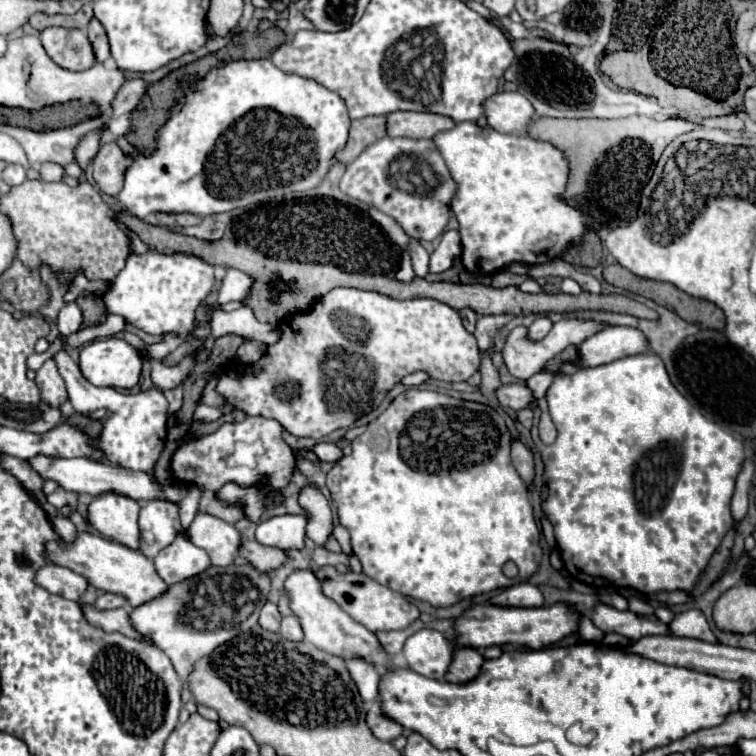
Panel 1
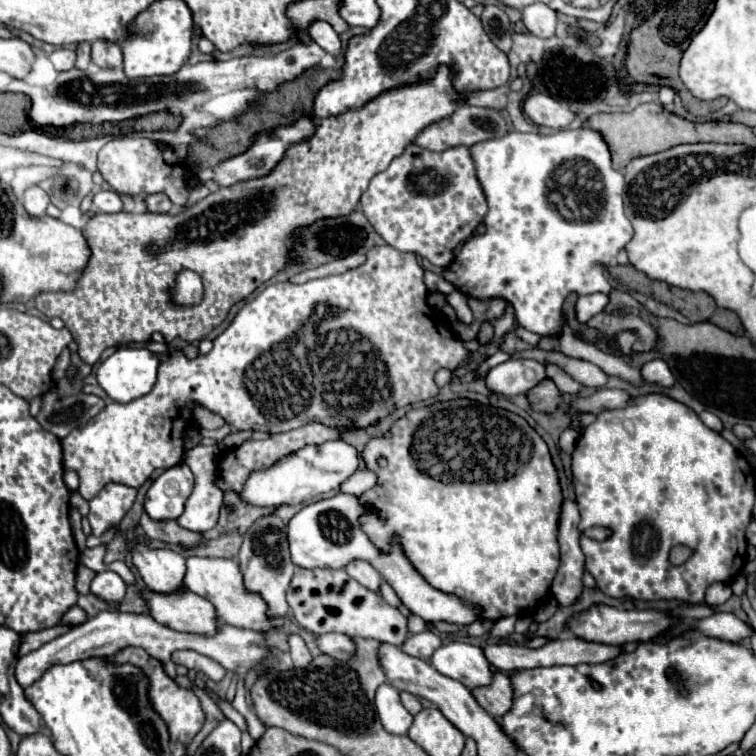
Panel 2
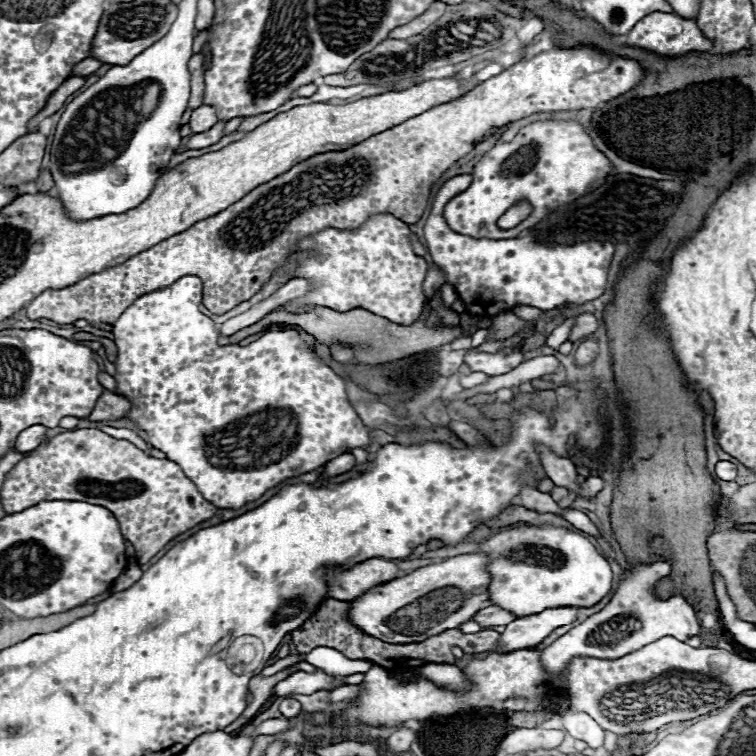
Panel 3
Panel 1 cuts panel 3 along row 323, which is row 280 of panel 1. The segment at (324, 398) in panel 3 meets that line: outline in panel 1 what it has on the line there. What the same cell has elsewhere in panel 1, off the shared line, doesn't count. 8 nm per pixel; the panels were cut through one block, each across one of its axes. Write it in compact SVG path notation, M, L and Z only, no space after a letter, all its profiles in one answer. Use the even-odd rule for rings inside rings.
M158 252L132 254L116 282L104 294L108 312L124 316L144 332L186 332L194 322L194 306L210 294L216 268L194 256L166 256Z

